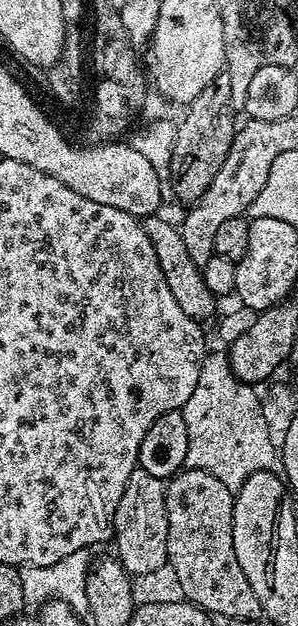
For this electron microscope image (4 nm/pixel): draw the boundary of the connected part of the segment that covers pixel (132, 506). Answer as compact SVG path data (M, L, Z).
M138 467L133 471L133 475L129 475L129 483L125 483L125 491L115 512L113 546L115 545L117 560L132 575L155 573L167 565L169 519L165 515L166 490L164 478L149 475L149 471Z

